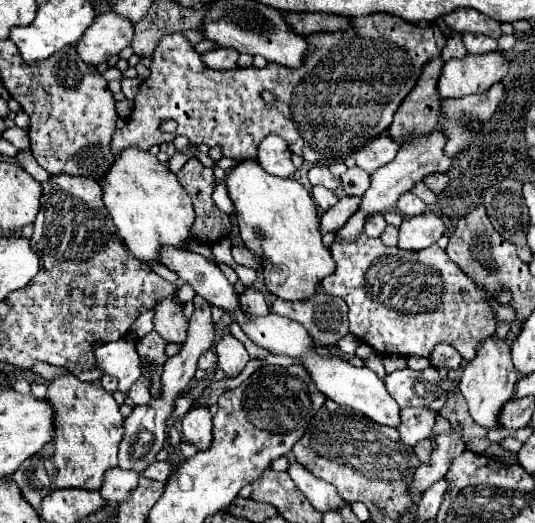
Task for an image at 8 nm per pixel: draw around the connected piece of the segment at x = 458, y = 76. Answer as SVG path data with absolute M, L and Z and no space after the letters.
M502 51L480 53L480 55L468 53L462 59L448 59L442 67L438 93L444 99L484 93L490 85L502 81L508 69L510 61Z

